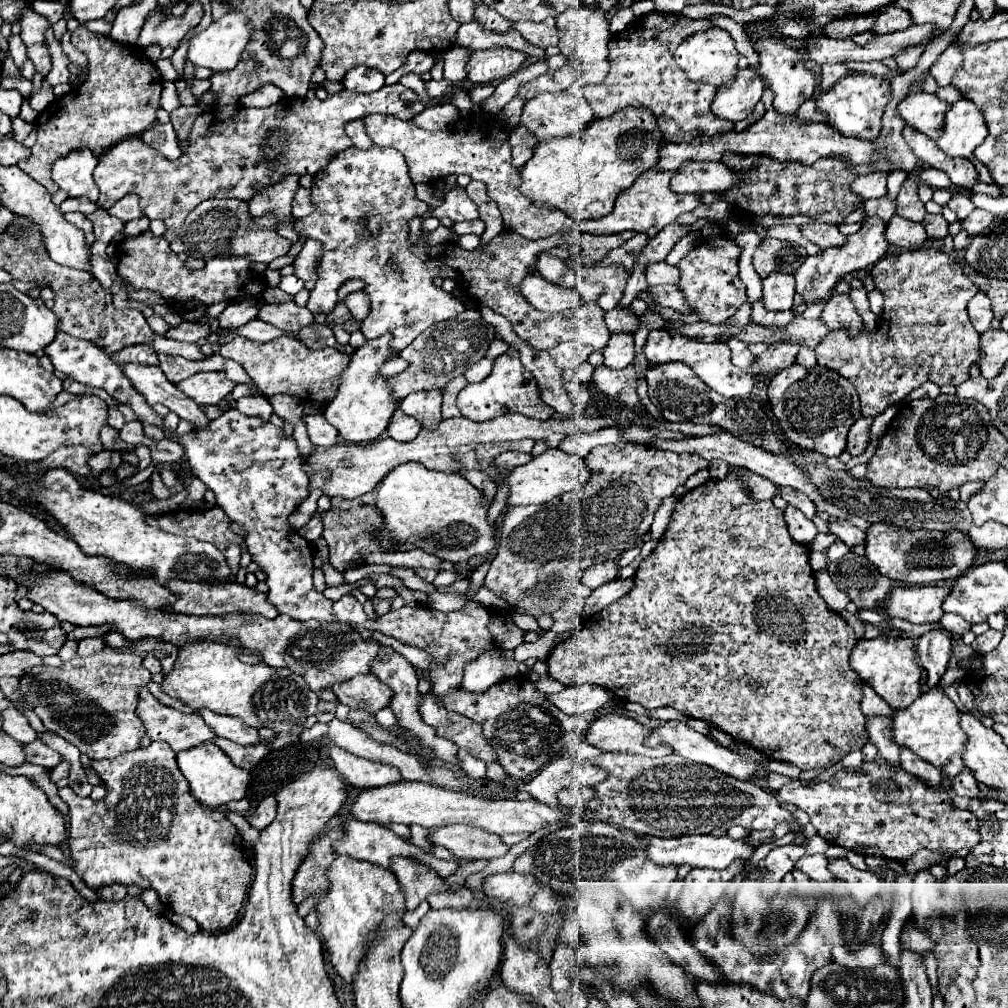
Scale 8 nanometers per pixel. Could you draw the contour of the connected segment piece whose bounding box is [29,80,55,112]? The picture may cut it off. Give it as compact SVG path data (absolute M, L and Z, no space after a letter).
M45 80L43 84L41 84L41 88L39 88L39 92L37 94L33 94L31 96L31 108L36 110L37 112L43 112L51 102L55 100L55 96L53 96L53 86Z

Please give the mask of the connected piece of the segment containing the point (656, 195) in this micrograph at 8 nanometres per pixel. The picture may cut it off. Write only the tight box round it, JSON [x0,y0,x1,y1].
[575,170,701,238]

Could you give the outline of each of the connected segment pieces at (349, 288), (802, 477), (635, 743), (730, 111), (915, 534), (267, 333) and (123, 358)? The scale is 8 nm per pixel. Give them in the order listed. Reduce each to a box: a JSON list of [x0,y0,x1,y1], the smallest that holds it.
[[339,278,363,300],[651,430,847,520],[587,712,671,758],[711,68,763,122],[865,524,975,586],[217,320,299,342],[115,346,157,364]]

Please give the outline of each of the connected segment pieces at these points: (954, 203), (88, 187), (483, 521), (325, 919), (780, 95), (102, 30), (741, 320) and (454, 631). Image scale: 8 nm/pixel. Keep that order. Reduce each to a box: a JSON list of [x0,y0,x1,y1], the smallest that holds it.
[[947,192,975,220],[53,148,99,202],[373,462,495,564],[315,854,405,982],[755,32,815,114],[85,18,113,34],[727,302,751,328],[333,594,493,698]]

